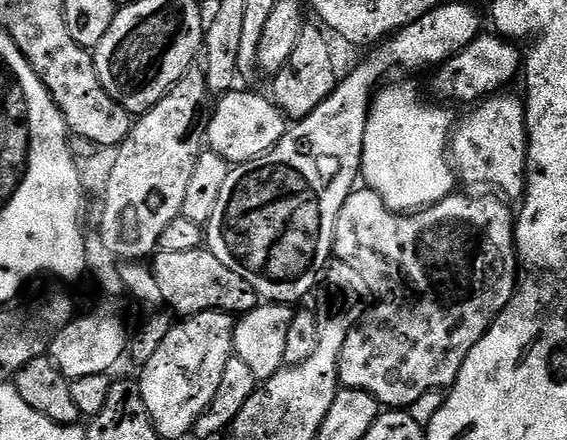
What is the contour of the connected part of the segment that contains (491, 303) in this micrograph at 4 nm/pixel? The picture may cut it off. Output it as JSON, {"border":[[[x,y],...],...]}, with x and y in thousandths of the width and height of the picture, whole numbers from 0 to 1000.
{"border":[[[626,430],[605,457],[605,475],[598,475],[598,502],[591,502],[591,539],[587,541],[587,580],[601,598],[610,598],[626,623],[637,632],[637,643],[646,652],[644,691],[637,698],[637,725],[624,723],[614,736],[608,773],[598,802],[598,834],[594,857],[603,882],[617,880],[654,893],[667,918],[679,930],[718,930],[746,902],[746,893],[762,889],[783,891],[797,880],[799,868],[810,857],[817,839],[817,820],[838,793],[852,757],[869,734],[869,718],[891,695],[894,659],[891,643],[905,634],[905,602],[912,598],[912,548],[908,541],[908,480],[889,450],[869,439],[820,439],[810,443],[797,439],[765,470],[751,470],[748,480],[728,486],[702,484],[683,475],[668,445],[649,430]]]}

